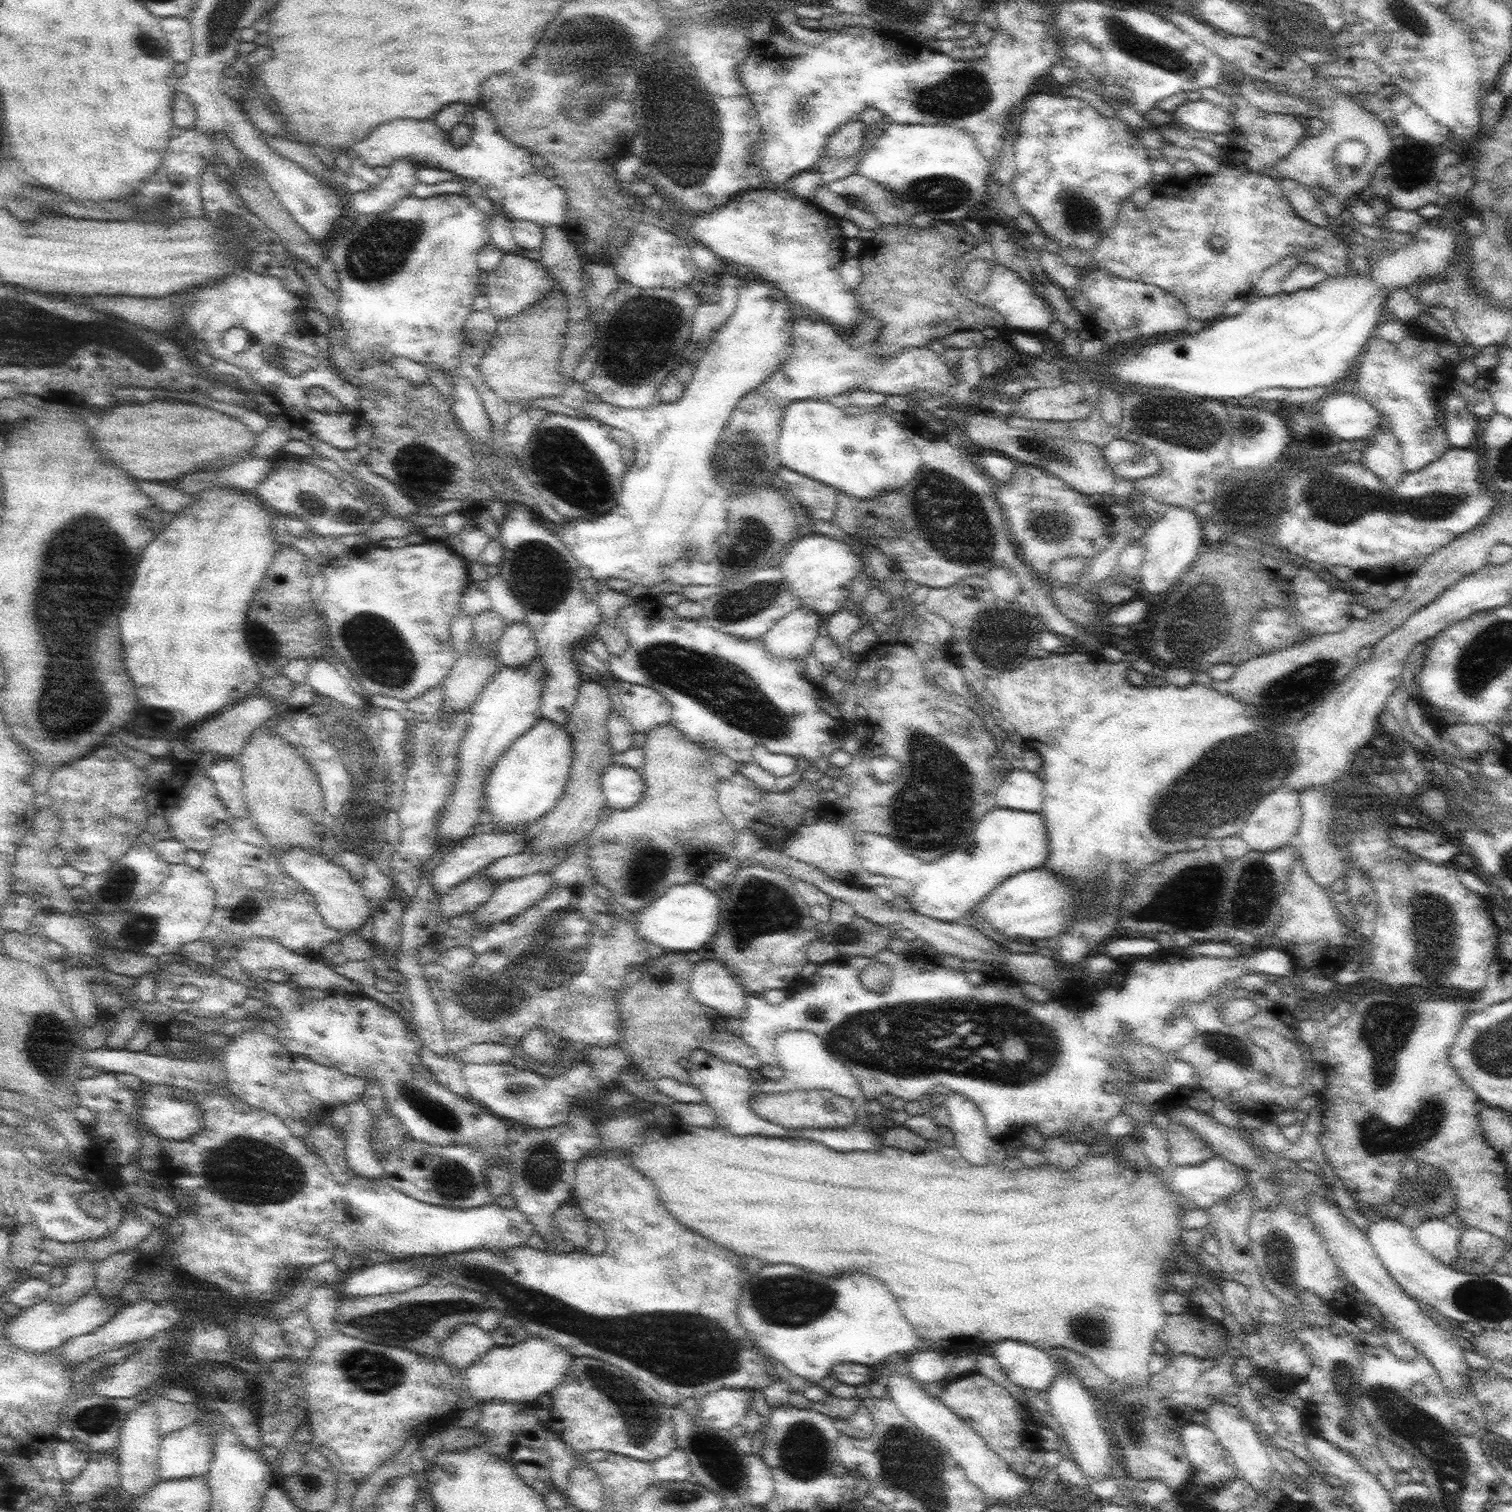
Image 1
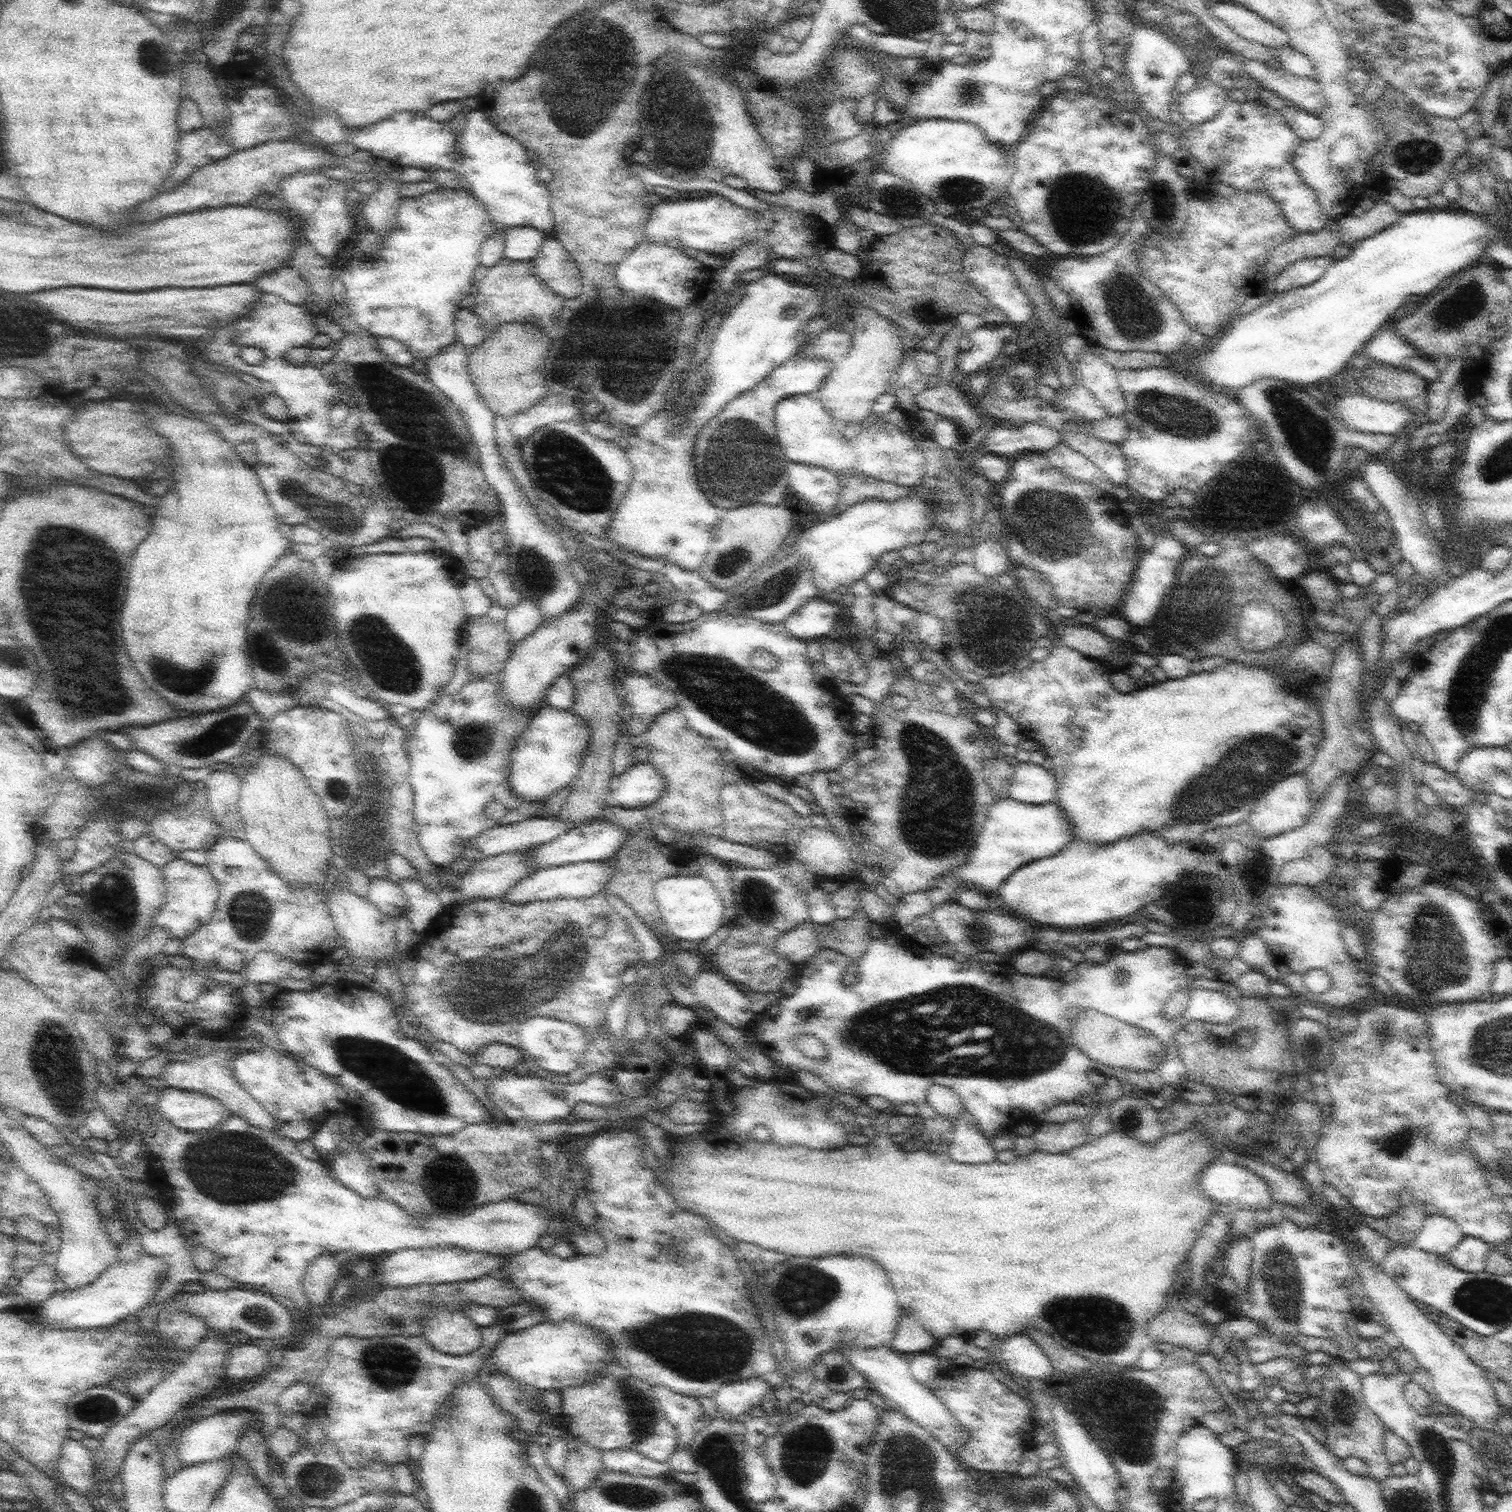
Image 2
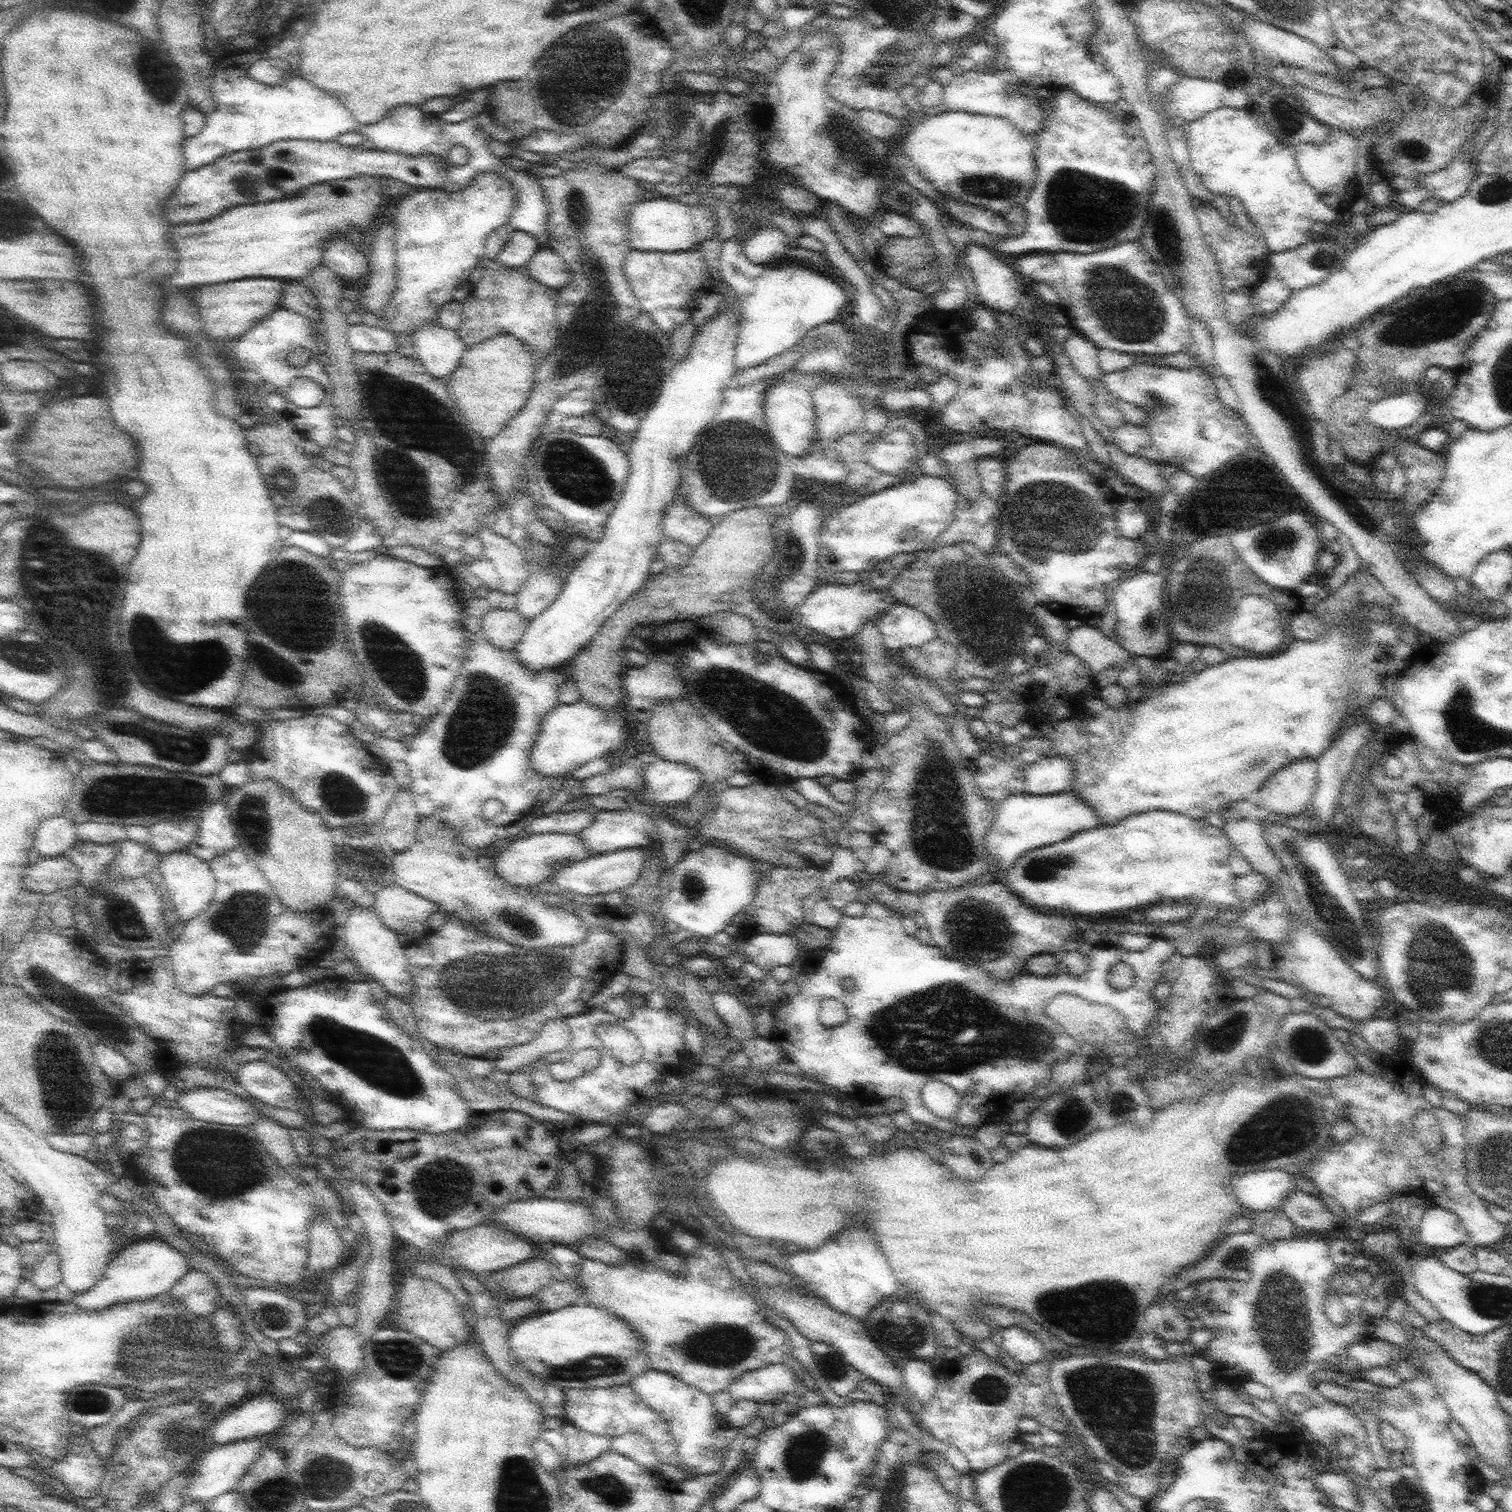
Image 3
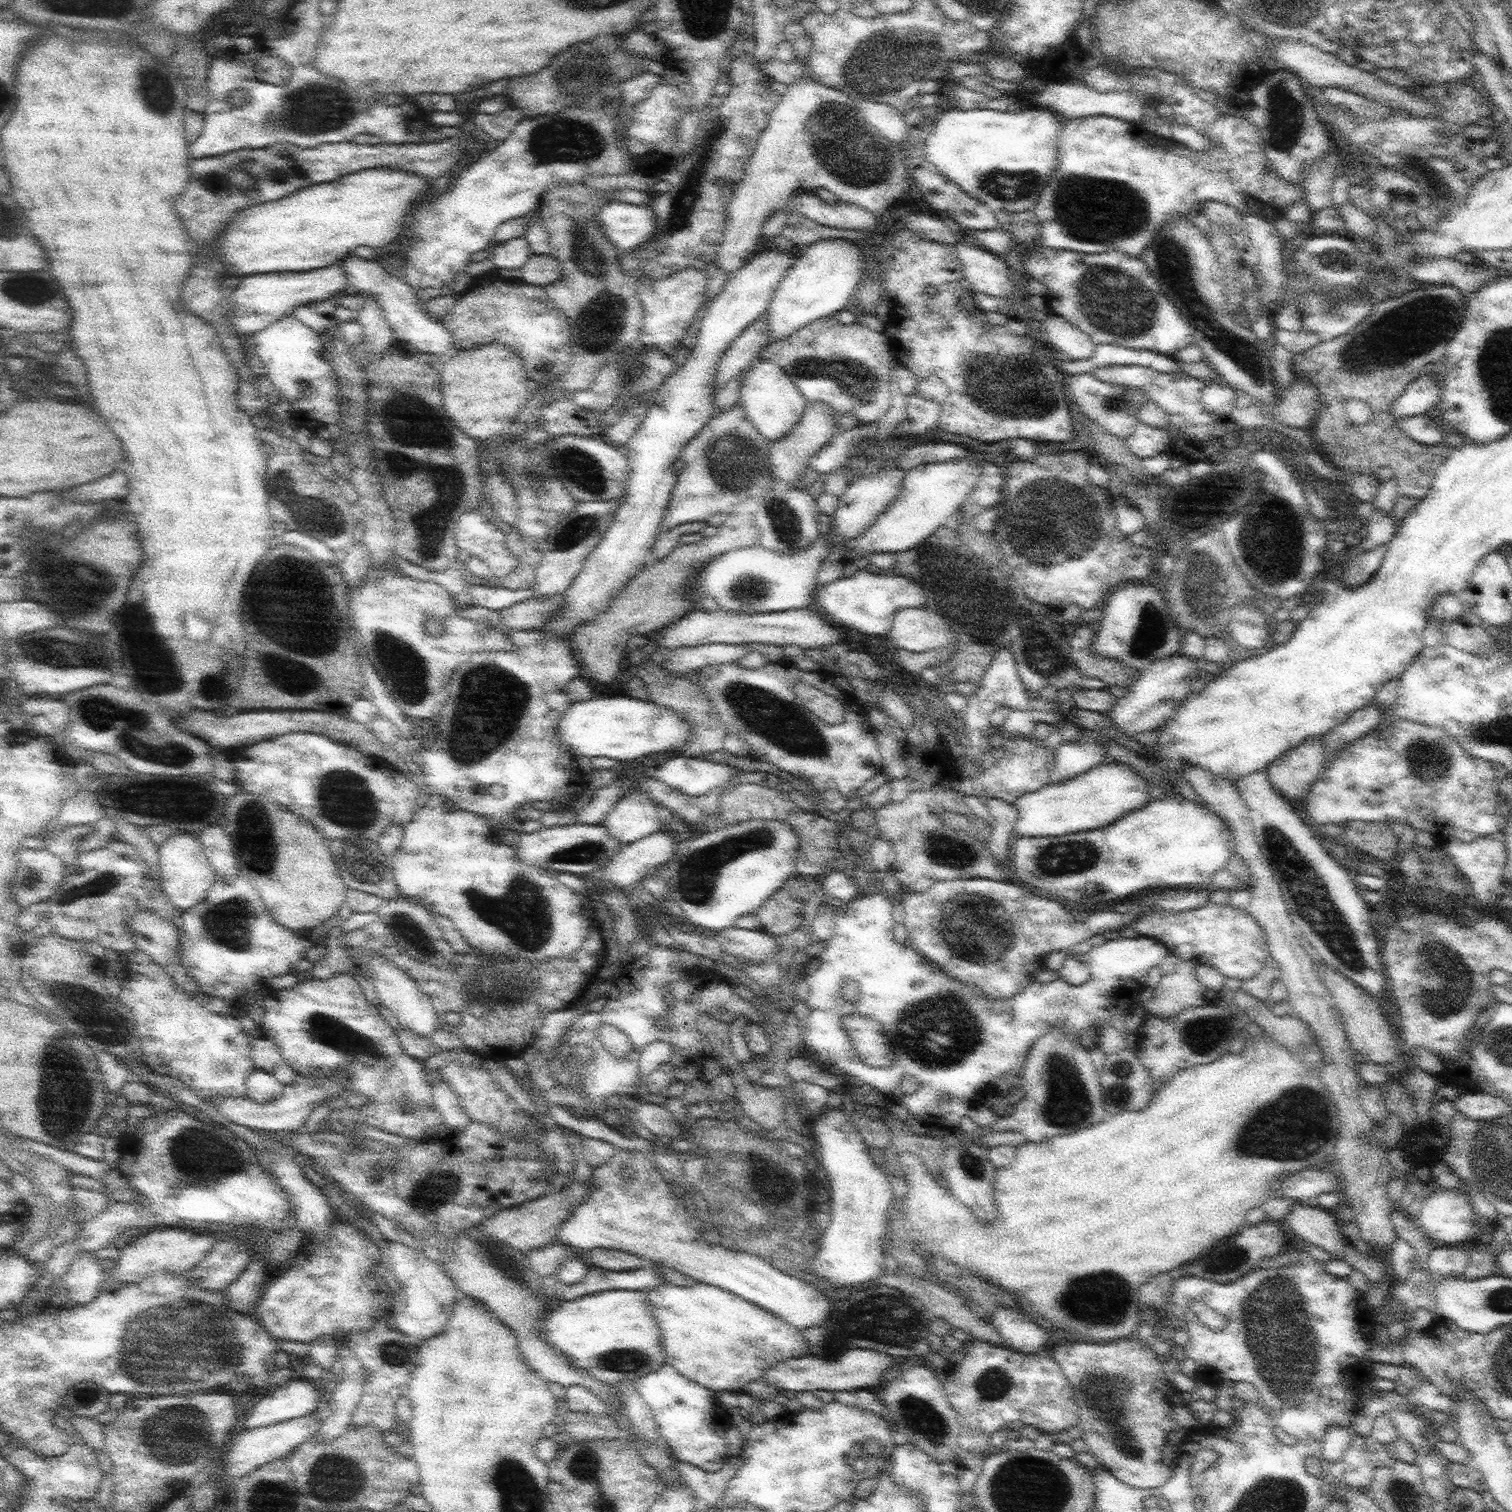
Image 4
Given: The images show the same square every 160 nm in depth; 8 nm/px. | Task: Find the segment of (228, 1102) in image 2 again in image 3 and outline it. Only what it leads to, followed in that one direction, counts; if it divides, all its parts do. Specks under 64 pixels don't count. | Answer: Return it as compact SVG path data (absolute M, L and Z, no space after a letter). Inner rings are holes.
M261 1113L257 1118L256 1137L260 1140L276 1162L288 1173L301 1172L301 1160L291 1142L289 1130L271 1117Z

